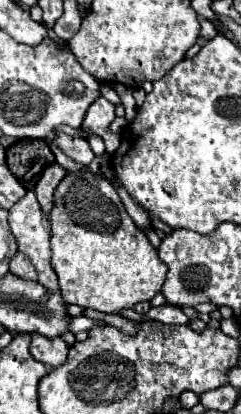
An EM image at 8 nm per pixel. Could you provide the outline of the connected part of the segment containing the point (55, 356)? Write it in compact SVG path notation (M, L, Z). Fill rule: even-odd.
M32 334L30 352L32 352L34 360L38 360L38 362L42 362L42 364L46 364L46 366L58 368L60 364L64 364L66 358L68 358L68 350L70 350L70 346L68 346L62 338L48 340L48 338L44 338L44 336Z

